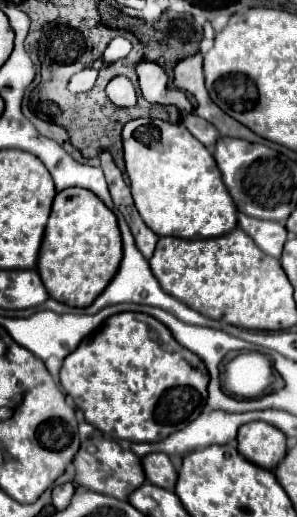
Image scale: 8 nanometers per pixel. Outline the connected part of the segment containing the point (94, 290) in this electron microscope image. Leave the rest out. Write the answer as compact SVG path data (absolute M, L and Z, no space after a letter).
M91 190L57 192L41 244L37 272L51 298L67 306L89 306L111 282L121 262L121 232L115 214Z

